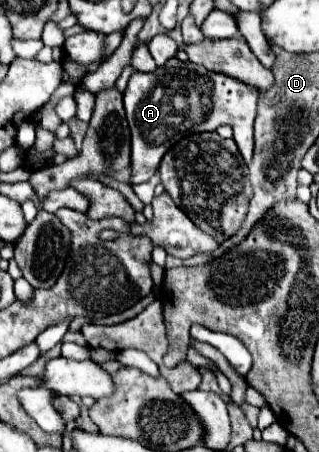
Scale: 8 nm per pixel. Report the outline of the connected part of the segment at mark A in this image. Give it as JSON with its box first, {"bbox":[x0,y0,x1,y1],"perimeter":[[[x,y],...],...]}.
{"bbox":[124,58,258,186],"perimeter":[[[178,58],[168,60],[166,66],[156,68],[152,74],[132,74],[124,92],[124,108],[132,134],[132,174],[128,182],[134,186],[152,178],[152,174],[158,170],[160,158],[170,148],[174,128],[176,132],[214,132],[218,126],[228,124],[234,130],[234,142],[238,144],[244,162],[250,164],[256,102],[258,90],[254,86]]]}

